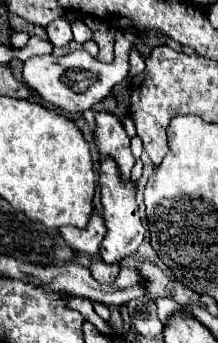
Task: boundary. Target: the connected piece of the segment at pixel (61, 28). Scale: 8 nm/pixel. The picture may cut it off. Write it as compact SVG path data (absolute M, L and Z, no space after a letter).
M54 19L46 25L46 31L48 31L48 37L50 37L50 43L54 47L64 47L72 41L72 31L70 31L70 23L66 19Z

